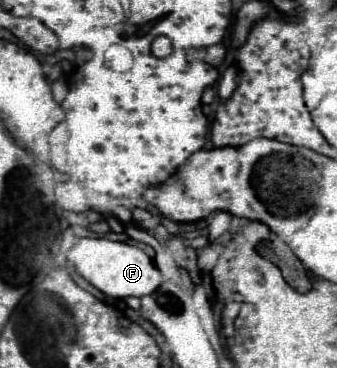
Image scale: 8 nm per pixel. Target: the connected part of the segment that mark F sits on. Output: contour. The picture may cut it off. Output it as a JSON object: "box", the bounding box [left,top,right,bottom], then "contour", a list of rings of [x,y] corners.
{"box":[68,239,162,299],"contour":[[[80,239],[70,251],[68,261],[74,263],[78,275],[82,275],[88,283],[100,289],[104,295],[114,299],[126,297],[146,297],[154,293],[162,283],[162,273],[154,265],[154,261],[138,247],[130,243],[116,243],[108,239]]]}

